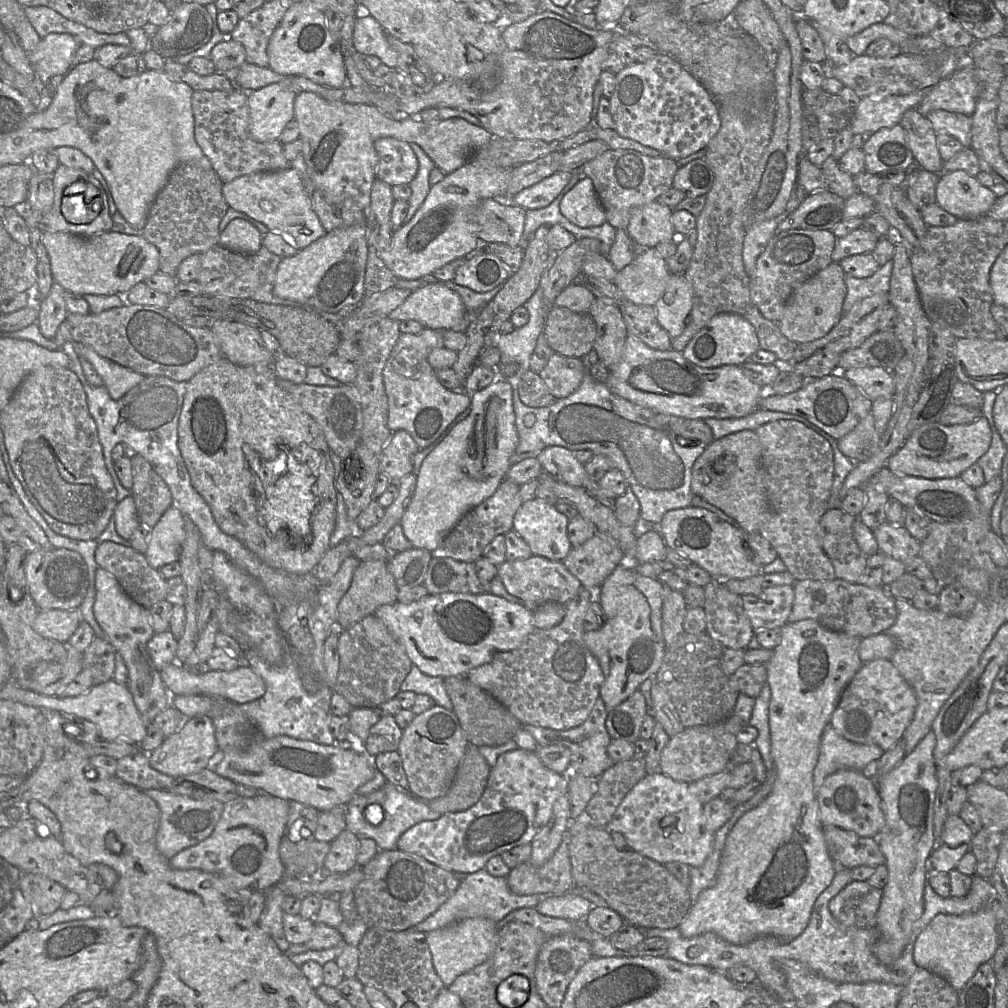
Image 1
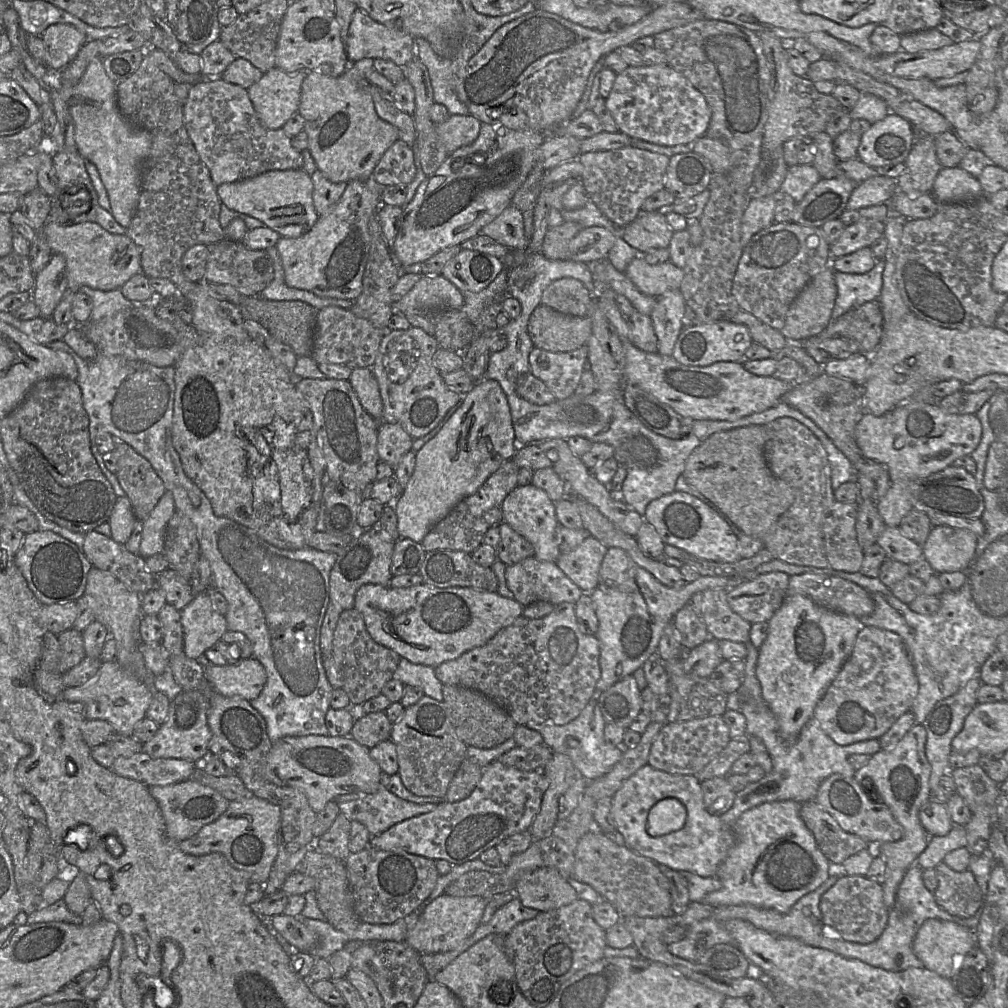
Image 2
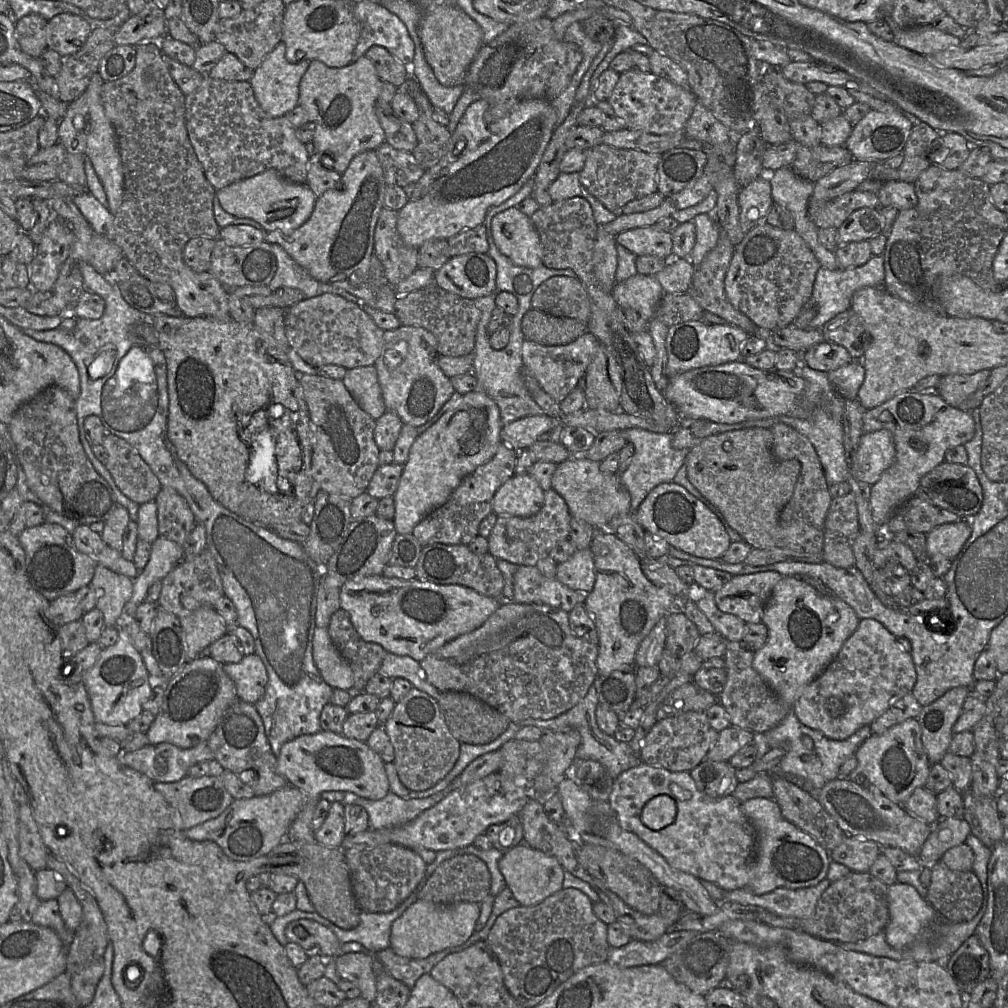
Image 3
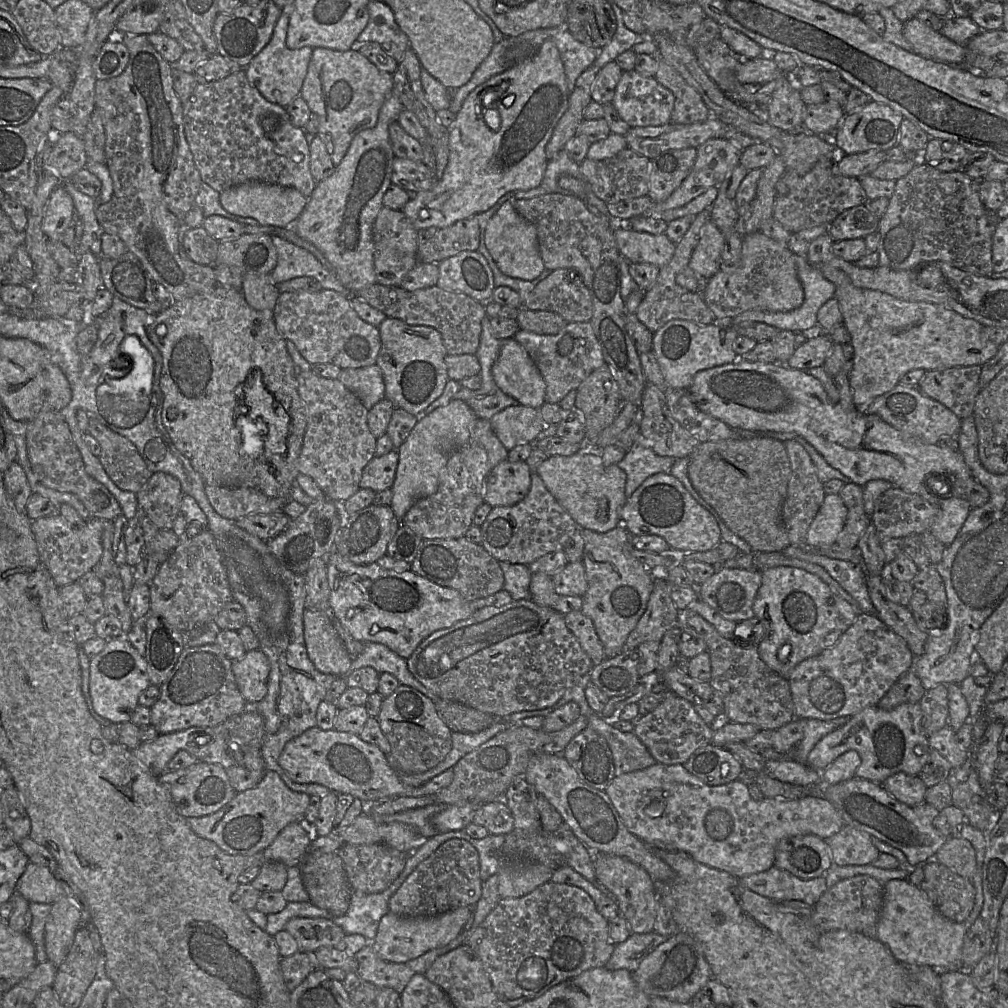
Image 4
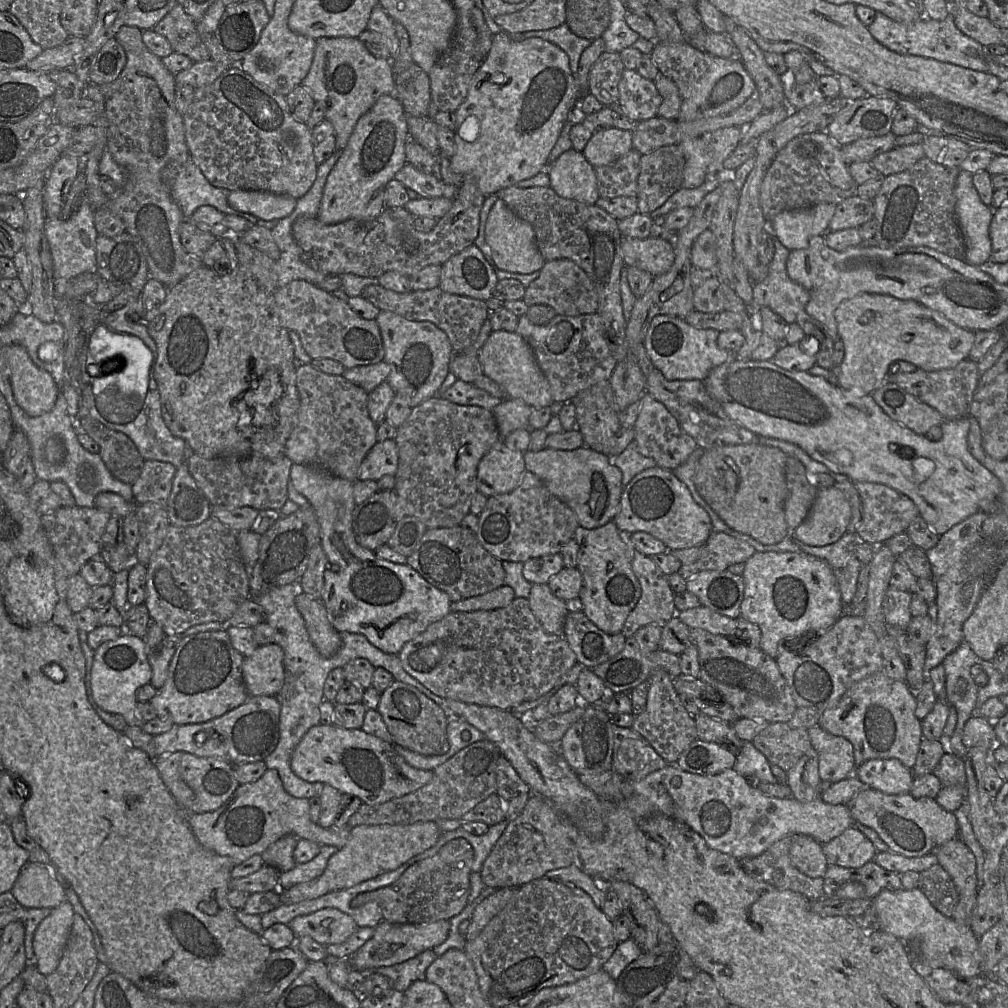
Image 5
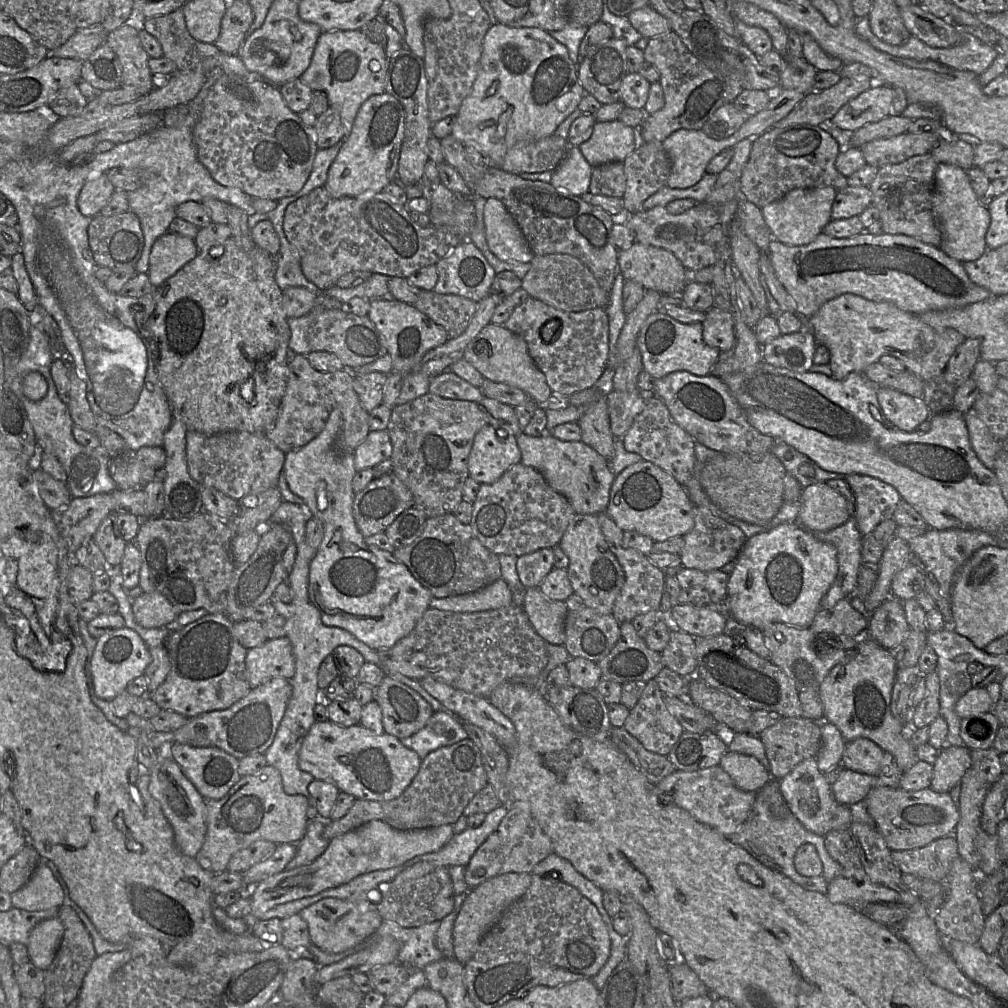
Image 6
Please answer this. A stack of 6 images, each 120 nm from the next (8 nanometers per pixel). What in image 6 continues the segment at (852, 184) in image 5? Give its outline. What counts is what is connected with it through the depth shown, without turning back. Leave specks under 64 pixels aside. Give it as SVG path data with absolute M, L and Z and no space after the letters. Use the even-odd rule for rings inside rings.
M808 124L789 125L782 128L771 127L752 139L751 153L739 177L739 196L756 205L760 209L781 199L794 189L812 189L832 187L836 191L848 186L847 177L835 167L836 159L844 147L844 140L836 140L832 134L821 127Z

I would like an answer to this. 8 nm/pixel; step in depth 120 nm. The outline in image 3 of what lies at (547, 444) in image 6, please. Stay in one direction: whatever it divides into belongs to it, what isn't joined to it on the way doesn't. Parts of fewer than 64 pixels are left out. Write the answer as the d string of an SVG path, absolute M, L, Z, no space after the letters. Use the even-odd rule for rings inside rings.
M571 456L559 463L551 479L554 489L565 501L571 517L587 522L596 529L606 529L609 522L618 515L631 513L630 494L620 480L620 475L604 473L600 470L600 463L589 460L585 456Z

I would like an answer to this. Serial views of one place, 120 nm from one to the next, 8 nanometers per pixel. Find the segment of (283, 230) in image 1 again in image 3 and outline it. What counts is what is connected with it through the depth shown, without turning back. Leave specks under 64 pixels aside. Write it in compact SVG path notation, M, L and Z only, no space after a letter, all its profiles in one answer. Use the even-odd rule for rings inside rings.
M275 169L234 182L217 190L216 195L223 209L240 218L250 218L262 225L264 231L280 230L291 234L311 217L317 200L307 183L287 180Z

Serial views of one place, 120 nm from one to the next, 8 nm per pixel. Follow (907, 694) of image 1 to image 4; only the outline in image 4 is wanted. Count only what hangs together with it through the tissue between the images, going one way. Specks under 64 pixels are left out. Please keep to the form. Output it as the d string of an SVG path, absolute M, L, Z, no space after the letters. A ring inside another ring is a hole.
M859 613L854 623L832 646L800 662L788 677L794 703L794 718L833 720L849 718L861 710L877 706L892 685L910 670L914 656L906 642L889 629L875 614Z

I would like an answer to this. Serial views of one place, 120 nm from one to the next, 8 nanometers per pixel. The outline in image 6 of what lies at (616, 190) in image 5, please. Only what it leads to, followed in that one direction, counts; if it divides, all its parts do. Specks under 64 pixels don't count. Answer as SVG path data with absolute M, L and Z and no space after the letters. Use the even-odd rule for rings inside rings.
M610 162L592 169L589 192L594 195L622 198L626 177L622 162Z

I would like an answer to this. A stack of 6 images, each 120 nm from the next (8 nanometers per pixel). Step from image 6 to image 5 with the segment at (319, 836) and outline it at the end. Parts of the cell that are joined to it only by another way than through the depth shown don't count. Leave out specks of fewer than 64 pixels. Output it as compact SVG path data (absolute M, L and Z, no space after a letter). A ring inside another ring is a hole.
M329 845L320 846L318 855L312 860L306 863L296 864L289 871L280 872L278 890L284 891L298 883L311 881L324 872L329 858L338 849Z

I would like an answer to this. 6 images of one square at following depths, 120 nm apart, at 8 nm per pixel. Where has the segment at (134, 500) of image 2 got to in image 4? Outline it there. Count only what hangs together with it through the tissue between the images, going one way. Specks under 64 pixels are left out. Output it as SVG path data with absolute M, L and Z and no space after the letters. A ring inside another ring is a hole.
M90 415L85 433L89 433L100 444L99 460L115 485L121 490L137 493L148 481L152 472L136 446Z

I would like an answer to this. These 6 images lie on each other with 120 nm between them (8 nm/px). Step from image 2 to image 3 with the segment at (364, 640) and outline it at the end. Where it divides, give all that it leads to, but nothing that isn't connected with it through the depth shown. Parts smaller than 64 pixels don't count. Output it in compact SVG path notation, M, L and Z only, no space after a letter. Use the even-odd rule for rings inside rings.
M344 609L333 613L328 632L342 657L350 664L354 680L352 692L364 692L369 679L378 673L388 651L378 643L364 641Z

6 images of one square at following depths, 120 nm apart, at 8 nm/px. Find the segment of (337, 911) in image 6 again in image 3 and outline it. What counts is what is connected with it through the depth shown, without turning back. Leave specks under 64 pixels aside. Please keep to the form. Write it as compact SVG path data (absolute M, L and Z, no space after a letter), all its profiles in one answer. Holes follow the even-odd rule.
M293 921L287 925L285 934L288 941L300 945L308 957L319 955L326 959L341 954L341 943L335 933L316 921Z

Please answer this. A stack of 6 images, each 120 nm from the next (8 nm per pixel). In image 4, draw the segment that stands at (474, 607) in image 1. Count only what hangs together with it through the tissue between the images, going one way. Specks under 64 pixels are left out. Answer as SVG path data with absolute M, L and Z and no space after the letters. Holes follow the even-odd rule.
M338 552L331 553L326 558L326 563L330 612L333 618L339 620L354 639L383 644L405 659L433 632L451 627L456 622L467 619L475 611L471 608L470 601L465 600L459 591L440 586L412 570L396 572L381 567L377 562L357 565L344 559Z

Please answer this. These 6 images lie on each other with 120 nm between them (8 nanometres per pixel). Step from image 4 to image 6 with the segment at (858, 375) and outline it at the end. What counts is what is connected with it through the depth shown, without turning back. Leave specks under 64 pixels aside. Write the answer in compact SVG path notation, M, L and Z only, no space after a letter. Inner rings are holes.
M843 294L824 303L811 317L806 319L805 328L810 331L818 345L826 347L830 352L829 367L833 378L843 380L852 375L860 375L869 365L879 361L884 355L899 359L907 371L921 379L931 379L943 374L956 348L966 338L957 330L948 328L935 330L923 322L919 315L899 309L889 302L873 302L854 294Z

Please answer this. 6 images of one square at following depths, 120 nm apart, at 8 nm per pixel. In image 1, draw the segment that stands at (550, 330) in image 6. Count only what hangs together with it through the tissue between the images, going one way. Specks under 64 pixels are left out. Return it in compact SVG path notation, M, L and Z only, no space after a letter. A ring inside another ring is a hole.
M554 353L539 376L556 399L564 398L577 390L586 372L582 358Z

